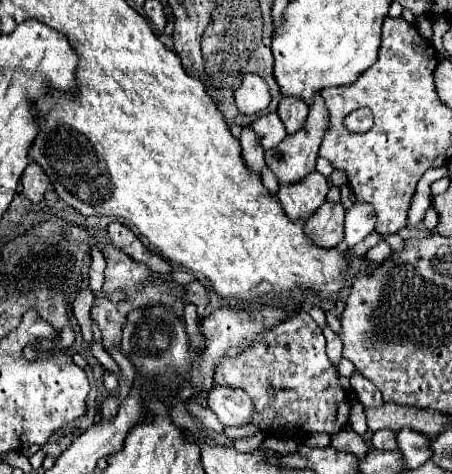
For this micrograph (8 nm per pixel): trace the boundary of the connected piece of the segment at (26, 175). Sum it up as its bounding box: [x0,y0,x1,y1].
[22,161,48,201]

